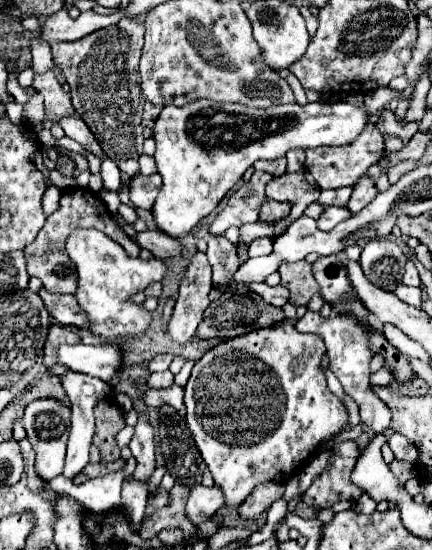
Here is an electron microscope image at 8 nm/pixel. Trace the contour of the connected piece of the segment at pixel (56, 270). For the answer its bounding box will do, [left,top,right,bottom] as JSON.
[25,186,139,294]

